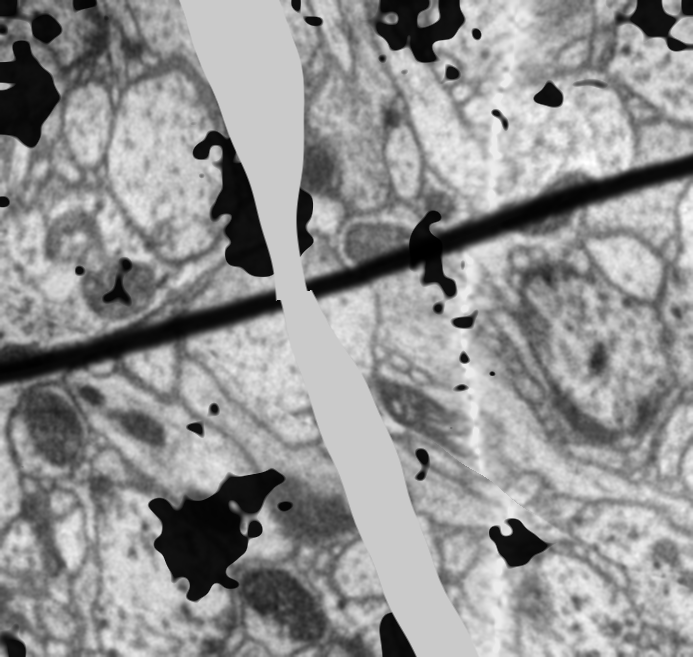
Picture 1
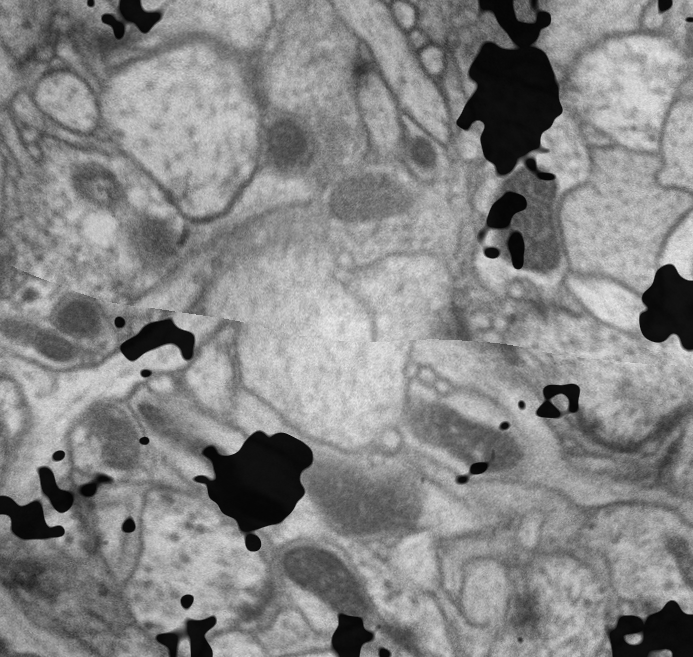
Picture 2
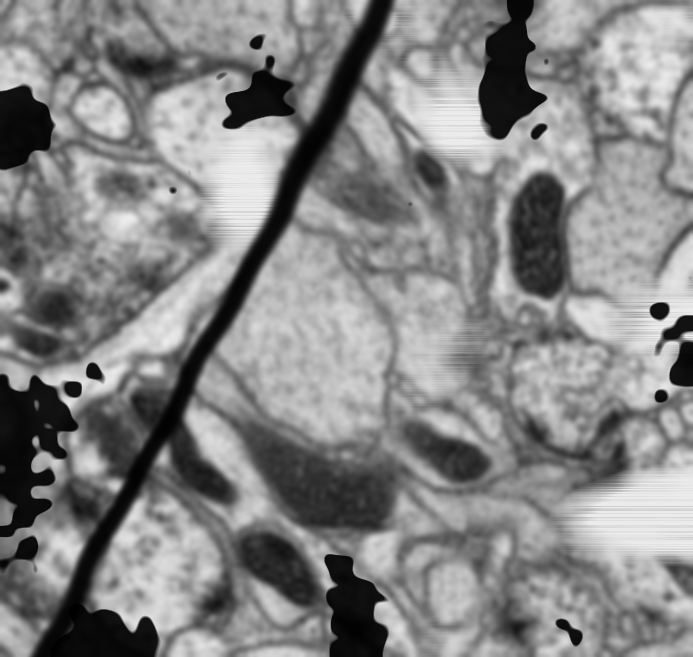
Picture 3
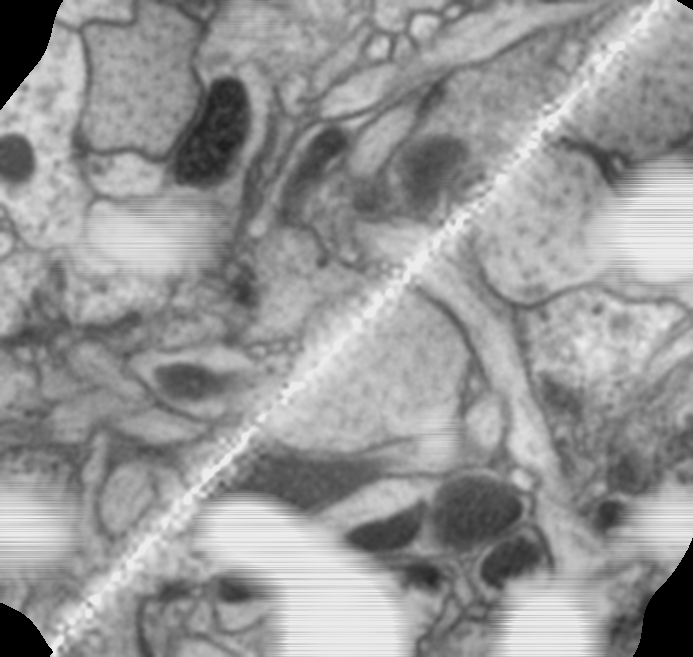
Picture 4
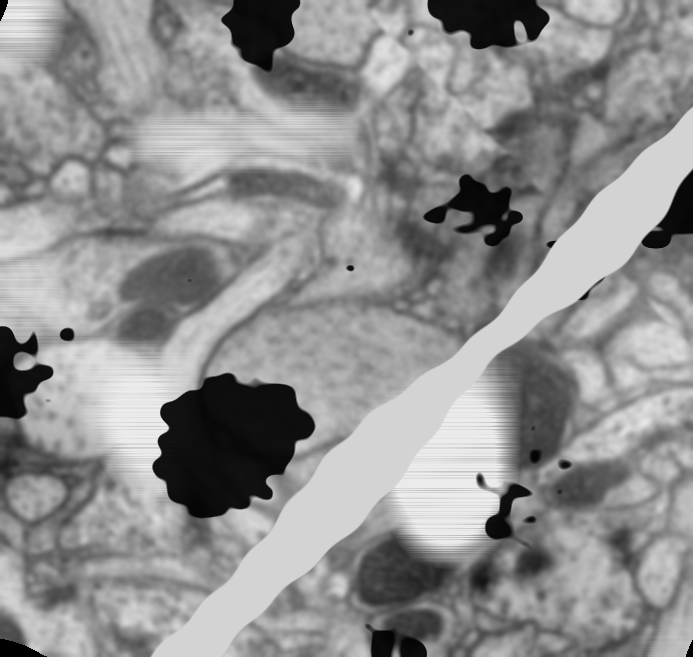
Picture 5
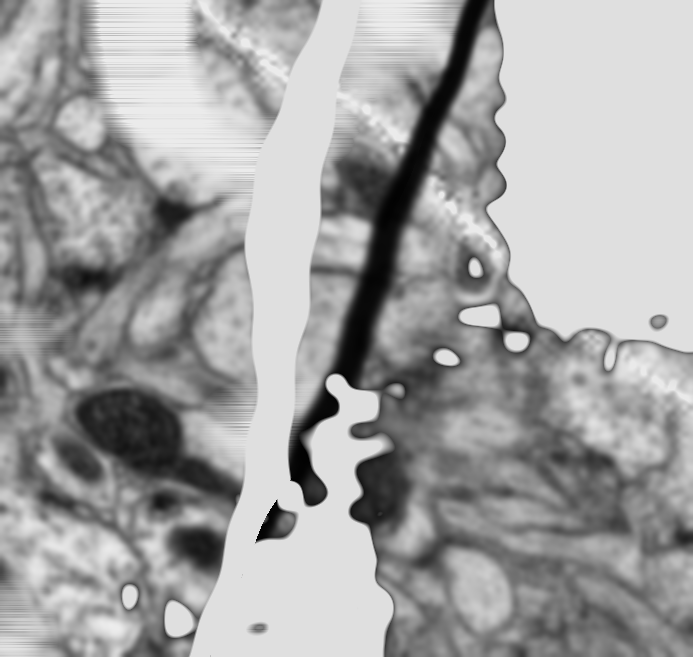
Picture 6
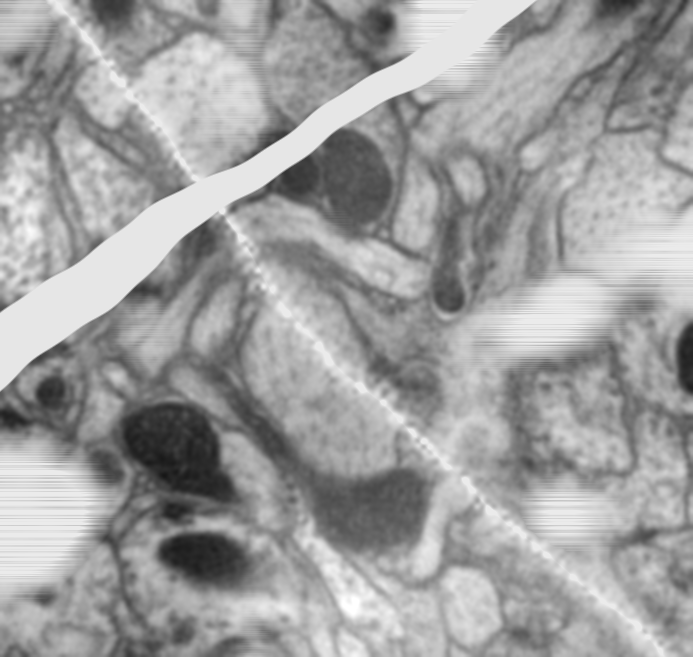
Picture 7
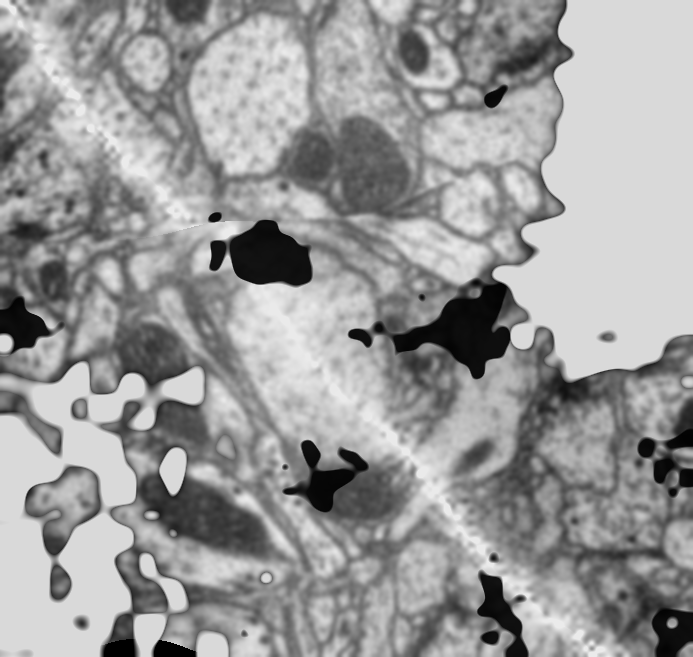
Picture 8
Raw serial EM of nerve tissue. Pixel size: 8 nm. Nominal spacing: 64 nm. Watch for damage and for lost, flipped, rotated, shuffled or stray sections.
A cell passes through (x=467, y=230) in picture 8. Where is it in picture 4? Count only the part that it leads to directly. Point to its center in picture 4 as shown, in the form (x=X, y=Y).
(x=372, y=146)

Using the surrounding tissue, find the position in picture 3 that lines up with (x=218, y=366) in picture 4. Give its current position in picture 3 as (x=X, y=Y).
(x=442, y=433)

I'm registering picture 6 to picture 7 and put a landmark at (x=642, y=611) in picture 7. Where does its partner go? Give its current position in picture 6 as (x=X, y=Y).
(x=684, y=620)

